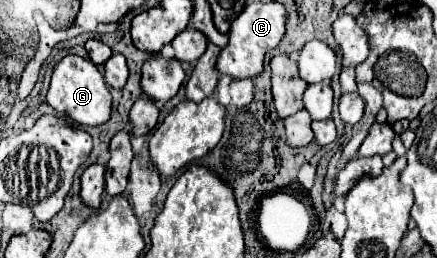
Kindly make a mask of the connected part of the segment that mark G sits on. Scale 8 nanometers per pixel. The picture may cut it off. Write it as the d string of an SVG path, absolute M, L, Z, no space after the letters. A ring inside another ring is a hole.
M66 55L54 67L46 101L58 113L68 115L76 123L82 123L82 125L102 125L102 123L106 123L110 119L110 105L112 105L110 91L108 91L106 83L104 83L102 73L98 71L98 67L86 57Z

